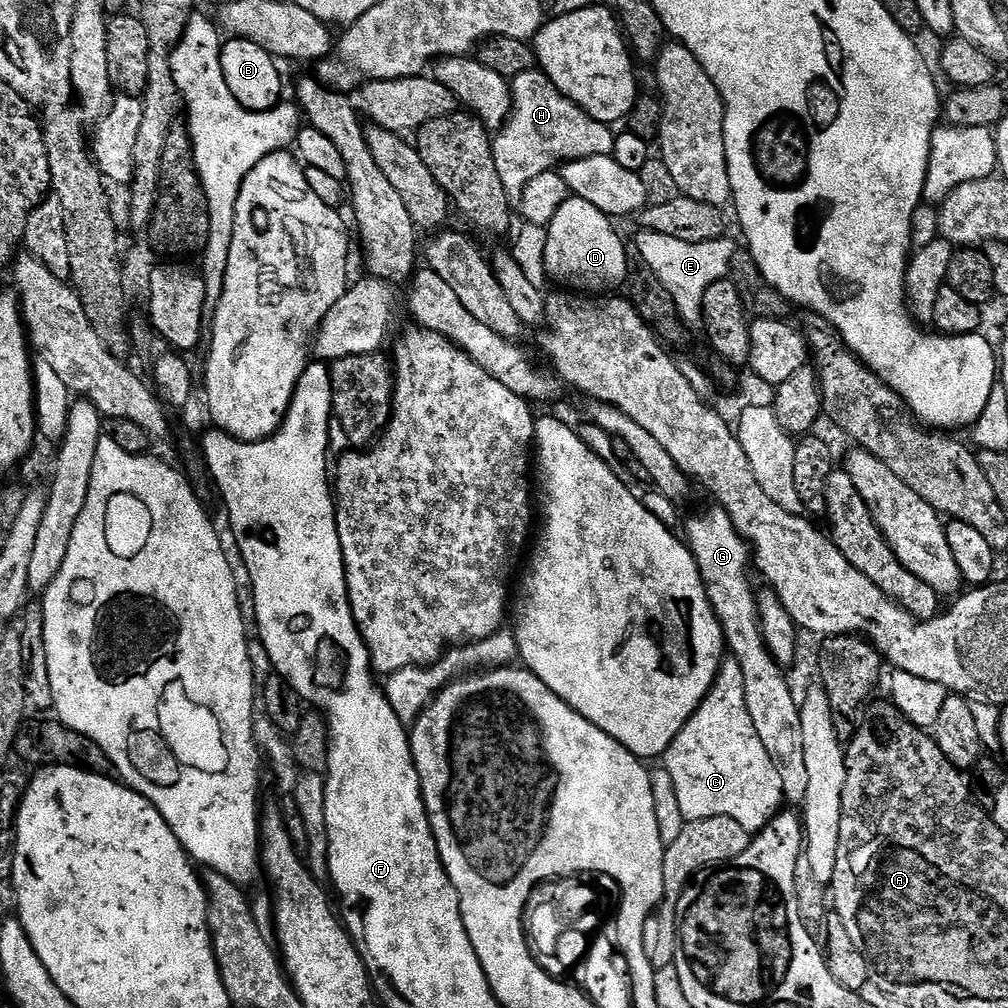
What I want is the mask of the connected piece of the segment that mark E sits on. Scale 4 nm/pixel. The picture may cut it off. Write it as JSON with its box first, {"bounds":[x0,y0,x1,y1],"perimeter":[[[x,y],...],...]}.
{"bounds":[636,230,737,326],"perimeter":[[[642,230],[638,234],[636,251],[654,270],[655,276],[670,294],[681,321],[690,326],[694,323],[697,325],[703,319],[705,292],[715,281],[728,276],[730,260],[736,253],[737,243],[728,240],[726,236],[714,242],[686,243],[654,231]]]}

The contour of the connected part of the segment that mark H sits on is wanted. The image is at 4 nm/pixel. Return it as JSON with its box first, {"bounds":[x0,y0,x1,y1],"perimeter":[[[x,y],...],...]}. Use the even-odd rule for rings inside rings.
{"bounds":[492,70,617,202],"perimeter":[[[533,70],[526,74],[518,74],[510,82],[512,85],[512,113],[504,127],[495,133],[492,141],[492,153],[494,154],[494,166],[498,170],[498,178],[502,178],[502,186],[506,186],[508,199],[519,202],[526,186],[538,178],[538,174],[553,171],[557,166],[563,165],[570,160],[581,160],[582,158],[594,158],[595,156],[611,156],[614,150],[614,142],[617,133],[611,127],[586,114],[570,98],[566,98],[550,82],[546,73]]]}

